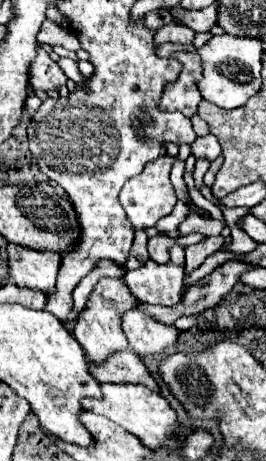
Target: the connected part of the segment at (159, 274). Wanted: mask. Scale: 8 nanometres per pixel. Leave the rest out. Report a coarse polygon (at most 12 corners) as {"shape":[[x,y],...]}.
{"shape":[[184,248],[170,262],[128,270],[126,286],[144,304],[174,306],[184,280]]}

